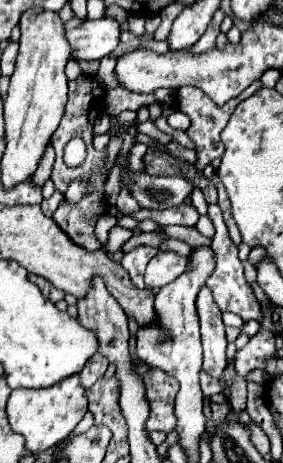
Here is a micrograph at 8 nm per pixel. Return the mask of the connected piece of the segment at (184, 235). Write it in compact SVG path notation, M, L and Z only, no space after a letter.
M166 226L164 232L166 232L170 238L182 240L182 242L192 244L192 246L211 246L212 243L211 239L202 236L194 226Z

